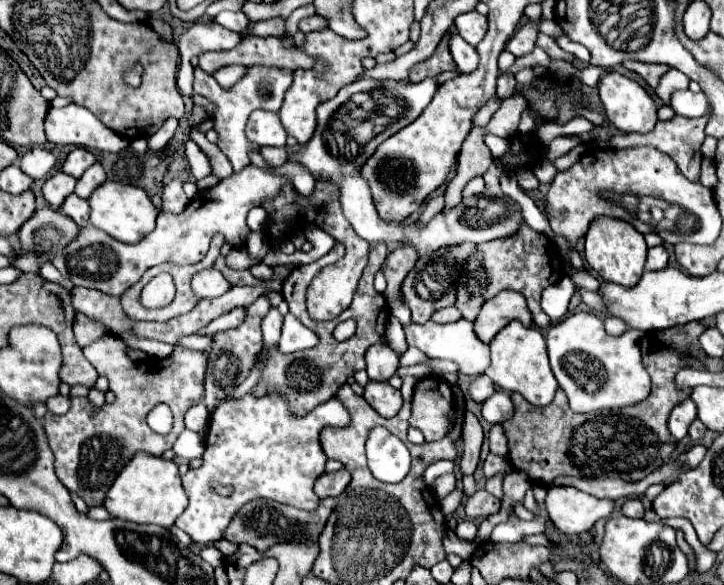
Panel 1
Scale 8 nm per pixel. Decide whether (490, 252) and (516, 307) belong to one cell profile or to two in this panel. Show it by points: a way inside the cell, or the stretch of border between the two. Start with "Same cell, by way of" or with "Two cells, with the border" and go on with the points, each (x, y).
Two cells, with the border (473, 321), (478, 317), (482, 306), (490, 298), (497, 296), (504, 290), (513, 290), (522, 294), (526, 299), (530, 314), (534, 319), (534, 326)

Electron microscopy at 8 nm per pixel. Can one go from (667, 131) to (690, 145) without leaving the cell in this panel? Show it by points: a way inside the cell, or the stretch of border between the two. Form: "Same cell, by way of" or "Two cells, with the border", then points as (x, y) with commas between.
Same cell, by way of (681, 131)

